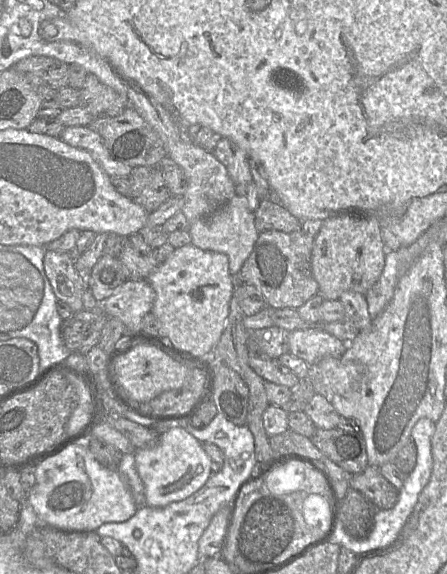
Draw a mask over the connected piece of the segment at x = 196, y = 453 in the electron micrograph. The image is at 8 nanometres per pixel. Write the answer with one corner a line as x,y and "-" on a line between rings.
176,427
160,435
157,444
151,448
136,449
135,466
143,482
145,502
150,507
163,507
171,502
181,501
199,490
211,475
211,460
202,443
183,427

